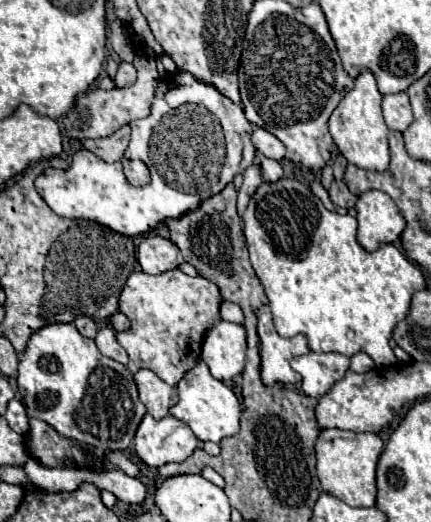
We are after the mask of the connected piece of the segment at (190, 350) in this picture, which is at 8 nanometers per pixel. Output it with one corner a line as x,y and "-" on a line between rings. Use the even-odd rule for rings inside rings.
181,269
165,271
161,275
145,275
143,271
133,271
119,295
119,311
125,313
131,321
131,331
117,333
117,341
129,353
127,369
131,373
137,373
143,367
151,369
165,383
175,387
185,377
185,371
189,371
189,367
193,367
193,363
197,363
207,331
221,319
219,317
221,301
223,299
221,299
219,287
205,277
199,277
199,275
189,277

